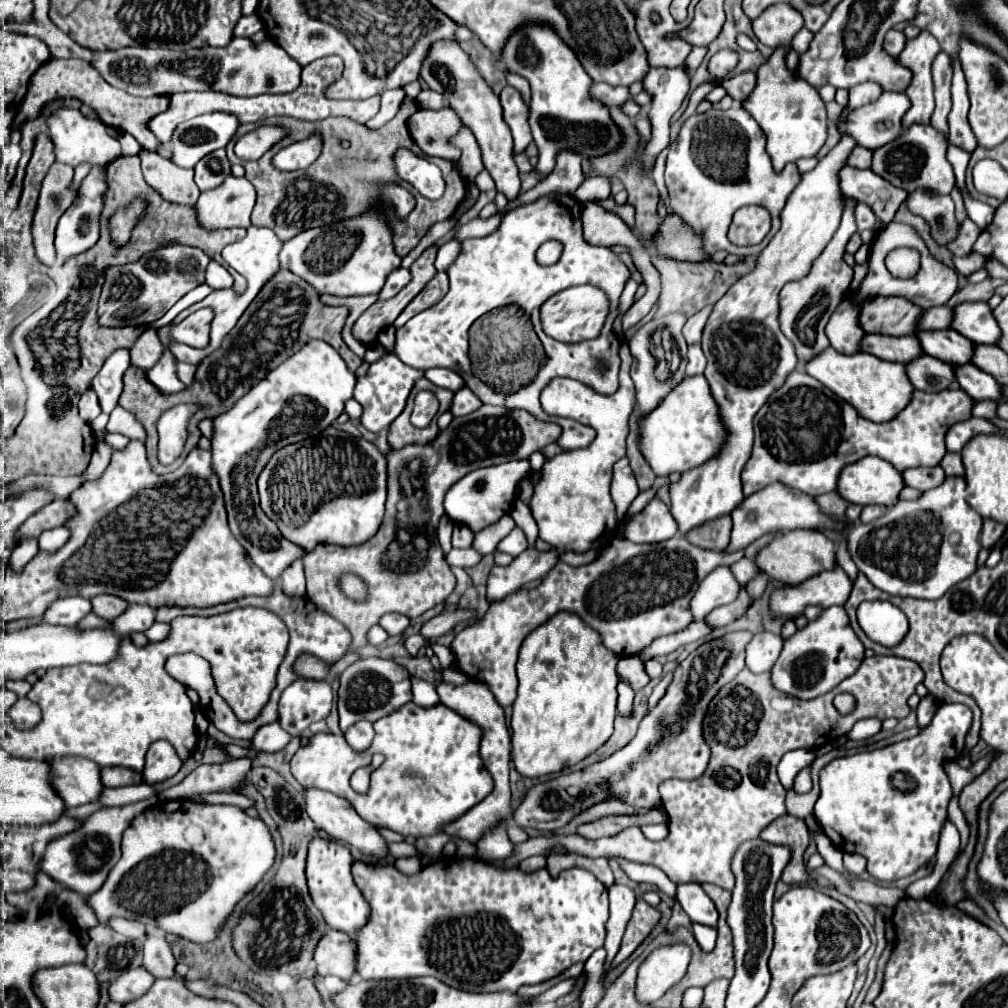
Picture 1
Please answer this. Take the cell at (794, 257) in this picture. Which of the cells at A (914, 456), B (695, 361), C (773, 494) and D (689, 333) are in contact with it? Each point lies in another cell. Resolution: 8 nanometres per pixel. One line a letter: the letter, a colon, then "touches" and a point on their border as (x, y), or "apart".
A: touches (754, 429)
B: touches (704, 356)
C: touches (737, 505)
D: touches (705, 323)

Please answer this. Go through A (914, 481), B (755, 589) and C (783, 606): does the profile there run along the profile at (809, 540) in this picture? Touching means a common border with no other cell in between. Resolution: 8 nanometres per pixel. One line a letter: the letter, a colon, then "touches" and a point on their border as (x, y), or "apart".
A: apart
B: touches (767, 574)
C: touches (814, 575)

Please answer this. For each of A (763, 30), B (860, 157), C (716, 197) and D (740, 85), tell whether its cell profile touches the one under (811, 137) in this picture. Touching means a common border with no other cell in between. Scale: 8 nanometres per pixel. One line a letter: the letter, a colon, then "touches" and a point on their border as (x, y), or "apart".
A: touches (781, 46)
B: apart
C: touches (766, 141)
D: touches (753, 90)

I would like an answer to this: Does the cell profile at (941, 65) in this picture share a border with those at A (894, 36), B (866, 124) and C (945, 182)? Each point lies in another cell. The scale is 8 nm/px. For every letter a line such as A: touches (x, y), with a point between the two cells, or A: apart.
A: apart
B: apart
C: touches (938, 131)

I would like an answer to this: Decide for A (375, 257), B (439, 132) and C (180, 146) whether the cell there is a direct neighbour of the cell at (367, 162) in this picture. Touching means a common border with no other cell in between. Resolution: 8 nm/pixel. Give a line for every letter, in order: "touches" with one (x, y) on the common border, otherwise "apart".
A: touches (329, 224)
B: touches (411, 134)
C: touches (233, 136)

